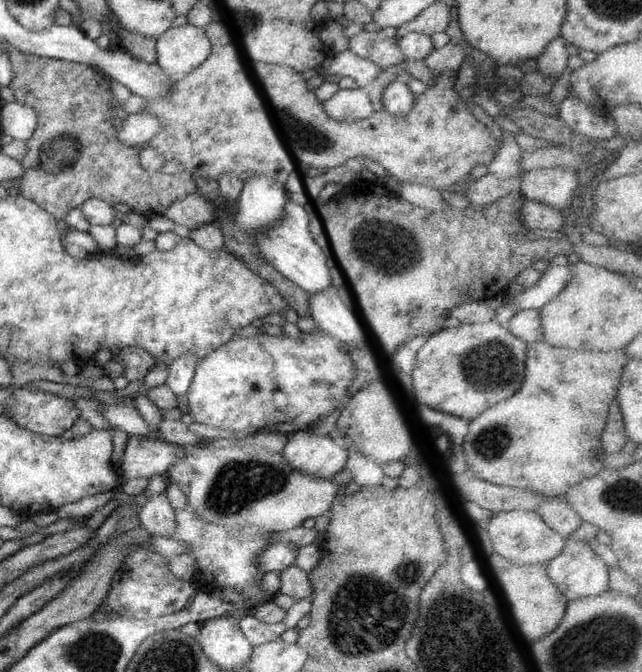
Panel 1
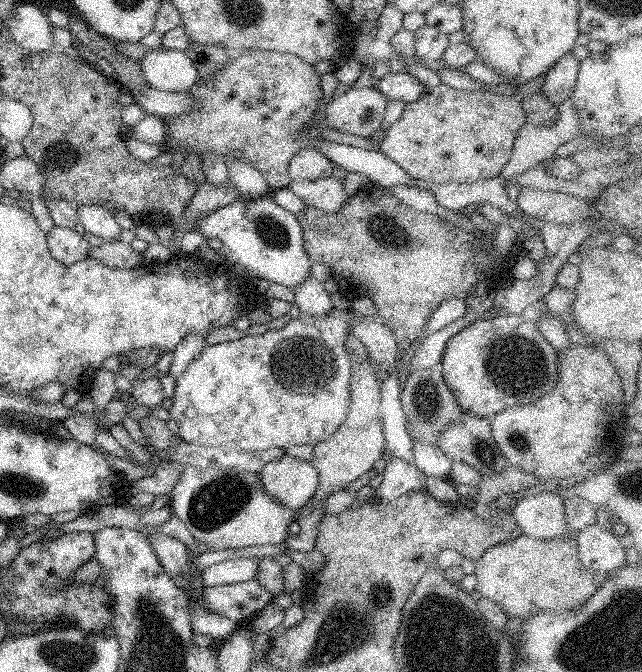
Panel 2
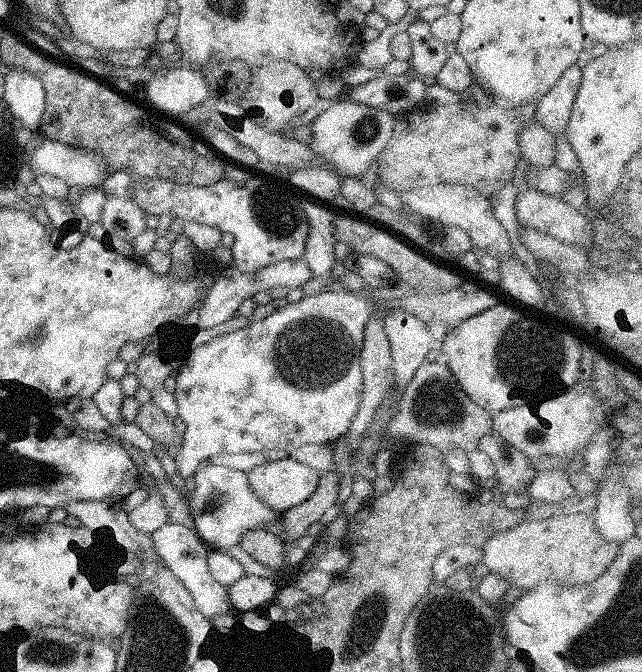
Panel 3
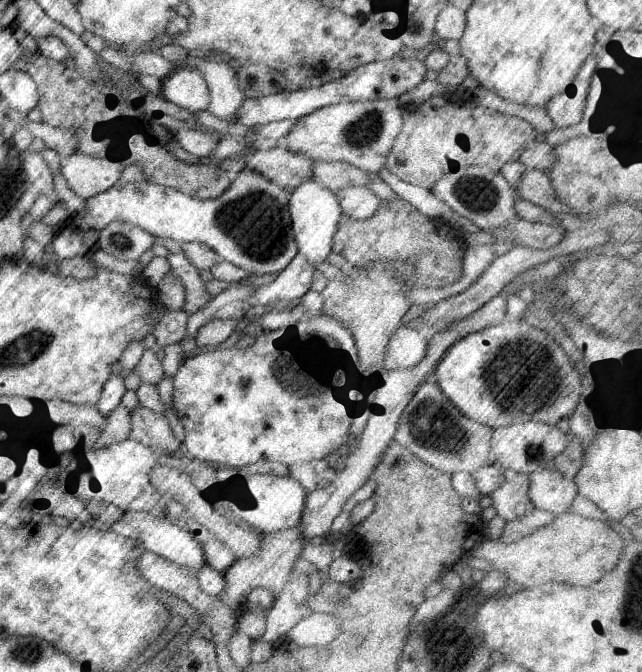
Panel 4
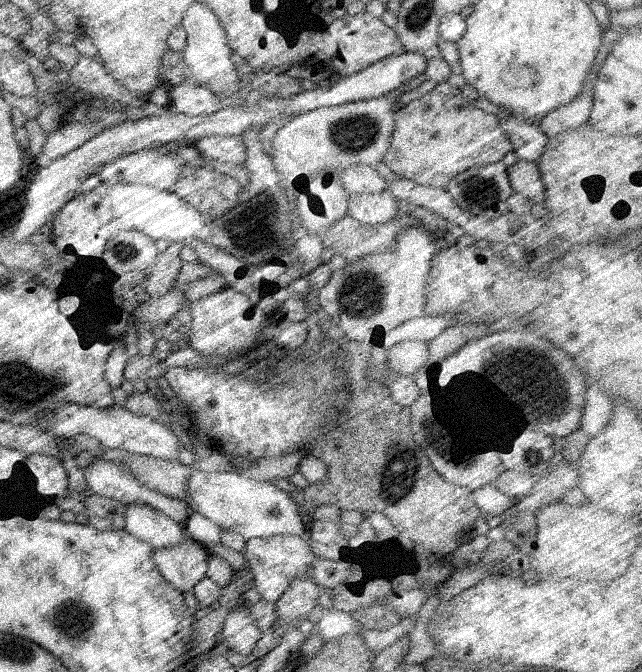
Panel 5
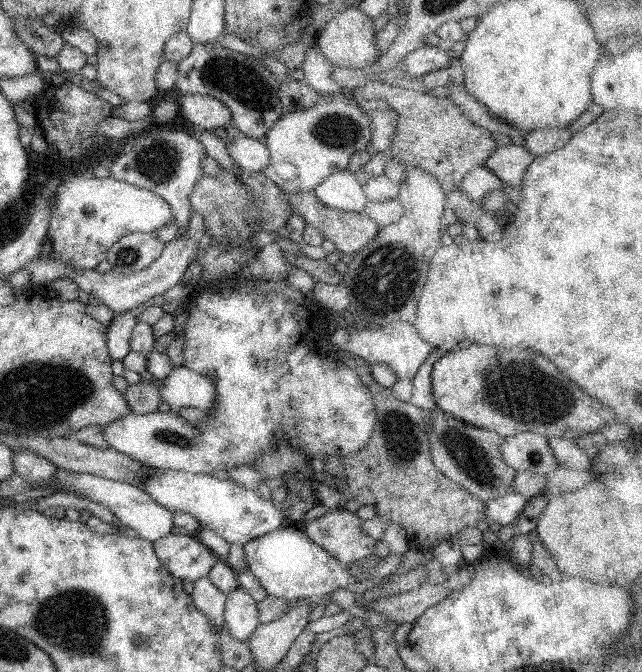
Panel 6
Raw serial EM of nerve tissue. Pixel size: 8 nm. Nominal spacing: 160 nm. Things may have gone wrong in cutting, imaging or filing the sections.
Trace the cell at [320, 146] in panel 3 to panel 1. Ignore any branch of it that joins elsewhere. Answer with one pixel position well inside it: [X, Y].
[350, 106]

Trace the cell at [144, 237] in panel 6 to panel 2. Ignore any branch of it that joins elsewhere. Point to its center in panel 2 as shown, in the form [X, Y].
[95, 219]

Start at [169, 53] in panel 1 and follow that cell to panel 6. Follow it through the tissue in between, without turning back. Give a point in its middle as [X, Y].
[204, 113]

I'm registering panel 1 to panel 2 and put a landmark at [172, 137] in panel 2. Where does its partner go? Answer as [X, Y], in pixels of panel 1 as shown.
[189, 129]

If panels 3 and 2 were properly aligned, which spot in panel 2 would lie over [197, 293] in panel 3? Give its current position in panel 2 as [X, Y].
[190, 306]

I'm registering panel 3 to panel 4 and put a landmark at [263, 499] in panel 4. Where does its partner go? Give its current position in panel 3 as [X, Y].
[267, 491]

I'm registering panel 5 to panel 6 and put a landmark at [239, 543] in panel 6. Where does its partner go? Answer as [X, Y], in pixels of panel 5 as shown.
[239, 543]

